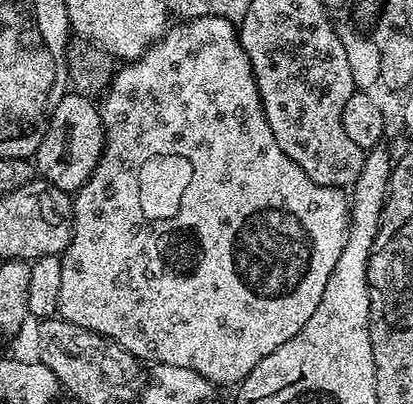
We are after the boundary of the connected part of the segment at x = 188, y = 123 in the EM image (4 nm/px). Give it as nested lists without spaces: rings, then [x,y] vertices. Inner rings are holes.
[[[198,16],[189,17],[181,21],[183,24],[179,28],[167,27],[162,33],[160,40],[154,44],[145,54],[139,56],[133,62],[126,62],[114,73],[114,80],[106,89],[100,100],[100,111],[102,113],[102,131],[106,134],[106,143],[102,146],[102,157],[98,159],[98,165],[93,174],[84,182],[84,186],[73,193],[72,203],[74,205],[74,229],[70,235],[68,246],[60,253],[62,265],[60,266],[60,302],[58,303],[57,315],[61,319],[72,322],[81,328],[87,328],[89,332],[98,332],[108,340],[114,340],[120,346],[124,346],[139,361],[155,360],[155,365],[161,366],[184,366],[196,370],[198,376],[209,380],[215,386],[221,384],[231,384],[237,386],[245,380],[246,375],[255,368],[272,350],[284,346],[288,338],[292,338],[316,314],[316,308],[320,306],[320,298],[324,298],[324,286],[328,286],[328,278],[336,270],[336,262],[340,262],[340,254],[346,245],[346,237],[350,231],[351,205],[348,203],[348,196],[341,188],[329,188],[323,184],[317,184],[295,160],[290,158],[282,148],[280,142],[276,140],[276,134],[272,134],[272,126],[266,117],[266,110],[262,103],[262,95],[258,92],[258,79],[254,76],[254,67],[250,64],[250,58],[240,39],[239,29],[233,19],[226,19],[222,16]]]

